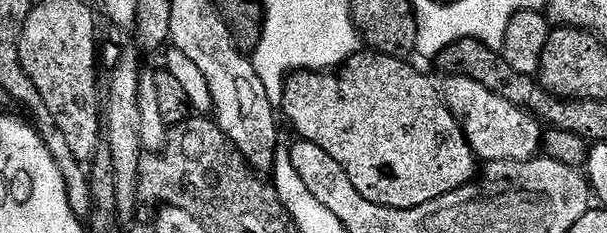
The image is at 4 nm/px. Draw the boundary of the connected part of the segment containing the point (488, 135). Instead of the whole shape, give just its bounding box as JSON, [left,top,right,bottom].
[441,74,544,163]

